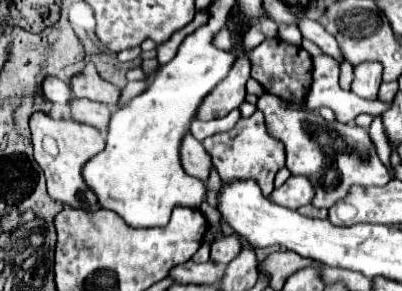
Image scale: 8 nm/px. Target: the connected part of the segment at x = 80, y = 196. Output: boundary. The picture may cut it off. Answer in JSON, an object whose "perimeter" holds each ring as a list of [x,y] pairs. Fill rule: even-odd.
{"perimeter":[[[34,113],[30,117],[30,133],[32,133],[32,145],[34,145],[34,159],[42,167],[46,175],[48,195],[56,201],[68,203],[76,209],[90,209],[90,205],[96,205],[94,193],[86,187],[82,181],[82,165],[100,153],[104,149],[104,139],[98,133],[98,129],[78,123],[74,119],[52,119],[46,113]]]}

